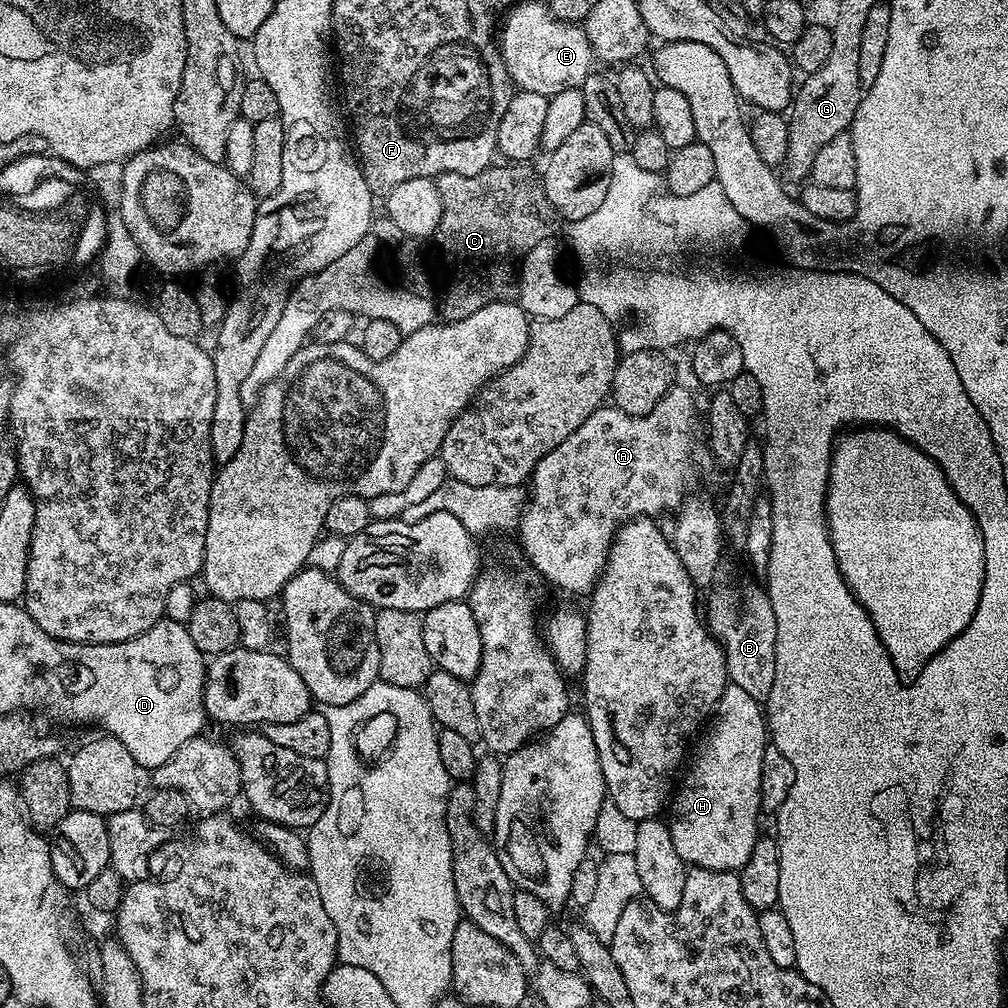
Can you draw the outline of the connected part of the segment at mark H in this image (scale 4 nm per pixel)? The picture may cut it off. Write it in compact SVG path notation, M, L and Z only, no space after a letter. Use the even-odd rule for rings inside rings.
M729 682L722 698L716 703L711 724L712 729L703 733L704 741L692 765L691 760L687 765L688 773L687 768L683 773L684 781L682 776L675 789L670 804L670 827L674 848L685 865L736 872L750 858L750 850L754 850L762 832L762 754L770 744L766 712L761 701L750 698L746 690Z

